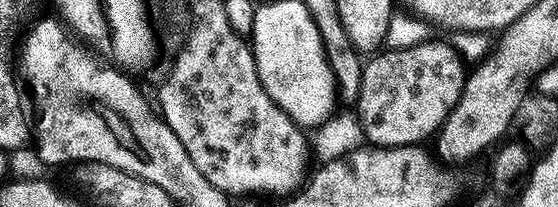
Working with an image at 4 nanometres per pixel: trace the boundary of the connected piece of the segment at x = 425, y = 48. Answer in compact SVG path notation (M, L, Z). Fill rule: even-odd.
M421 39L416 45L412 46L402 46L400 48L385 48L385 53L377 52L375 55L377 57L372 57L363 62L362 68L360 70L359 88L358 92L355 94L354 99L356 99L356 111L354 111L354 117L356 121L359 122L359 127L363 133L363 140L365 142L371 143L376 147L391 147L393 145L408 145L411 143L418 143L422 141L422 137L428 137L437 132L441 128L441 125L449 117L449 114L455 108L458 100L460 100L461 89L464 85L464 80L466 76L466 69L460 66L460 57L447 45L444 41L427 41L427 39Z

